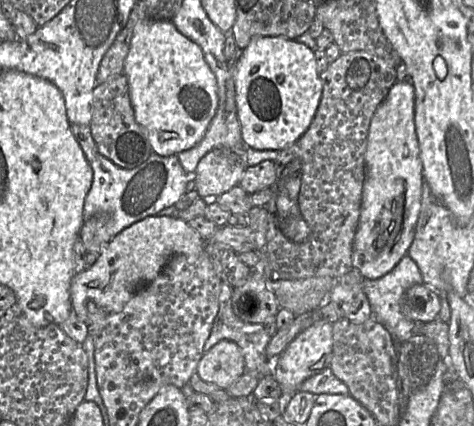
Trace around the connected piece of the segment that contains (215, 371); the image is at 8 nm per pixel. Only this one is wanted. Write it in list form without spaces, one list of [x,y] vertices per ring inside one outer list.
[[[221,340],[201,357],[196,373],[219,388],[228,389],[245,372],[244,356],[233,341]]]

